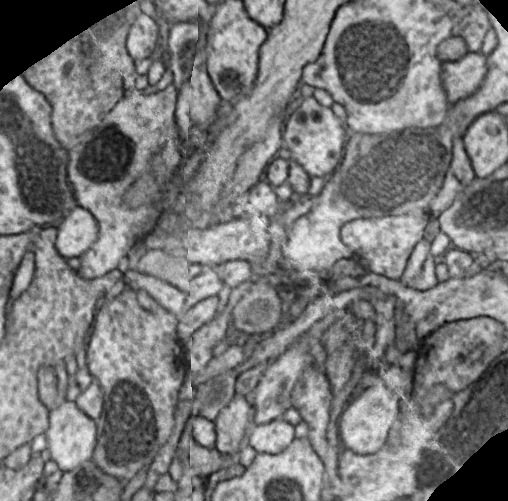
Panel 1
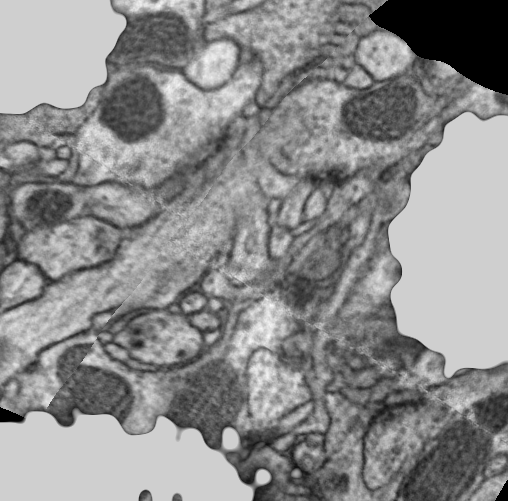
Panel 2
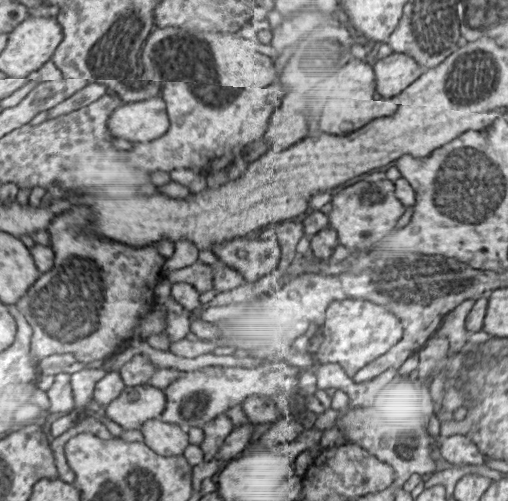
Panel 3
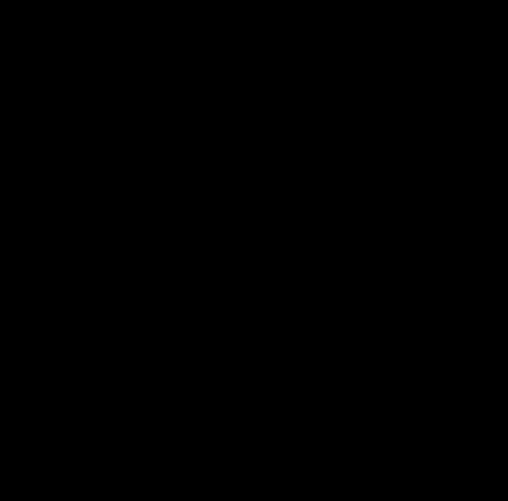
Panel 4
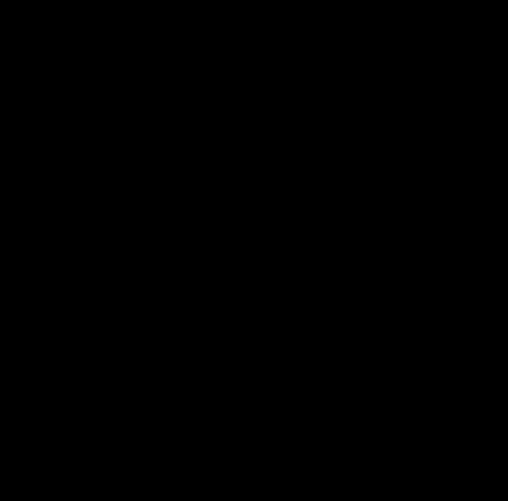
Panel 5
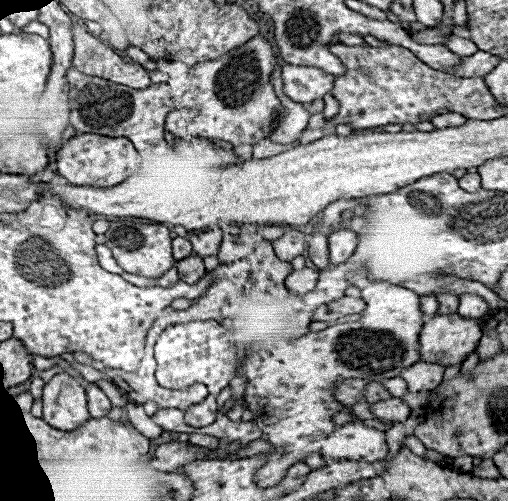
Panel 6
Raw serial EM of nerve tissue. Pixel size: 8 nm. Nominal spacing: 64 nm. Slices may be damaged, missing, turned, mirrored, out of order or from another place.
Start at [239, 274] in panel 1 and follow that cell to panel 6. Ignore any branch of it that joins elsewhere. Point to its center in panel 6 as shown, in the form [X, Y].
[291, 244]

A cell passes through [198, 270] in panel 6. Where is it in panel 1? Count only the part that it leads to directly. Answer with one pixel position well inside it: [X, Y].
[300, 178]

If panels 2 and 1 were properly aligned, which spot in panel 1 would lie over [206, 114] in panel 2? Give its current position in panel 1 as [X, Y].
[120, 223]

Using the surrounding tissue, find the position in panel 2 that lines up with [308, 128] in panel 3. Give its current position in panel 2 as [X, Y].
[125, 223]

